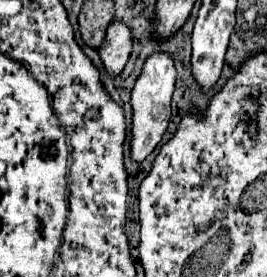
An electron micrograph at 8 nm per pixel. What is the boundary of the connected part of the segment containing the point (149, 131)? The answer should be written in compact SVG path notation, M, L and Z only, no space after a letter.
M160 52L160 54L152 54L146 60L144 70L132 88L132 96L130 96L130 104L132 104L130 158L138 164L160 144L160 140L166 132L166 126L170 120L170 98L174 92L174 80L176 80L174 62L168 54Z

